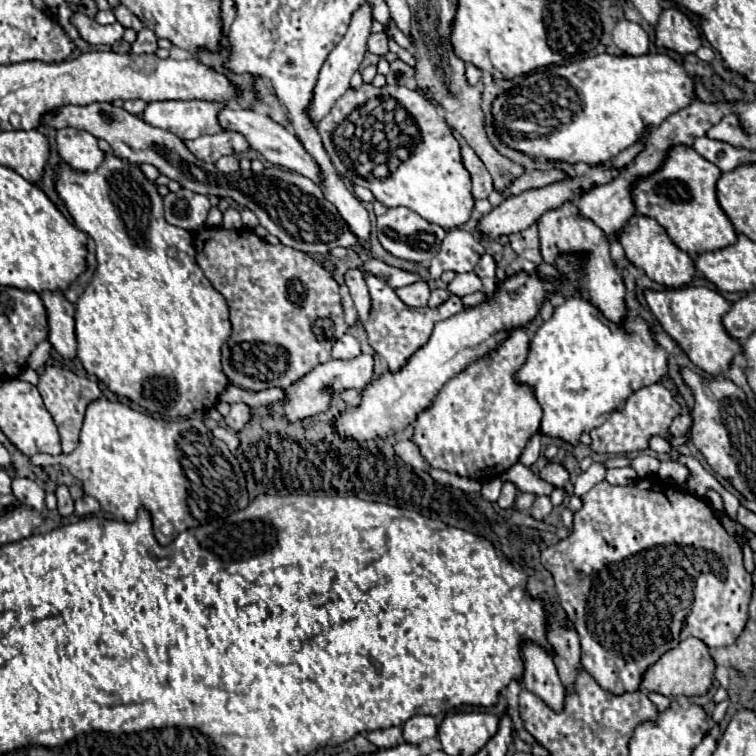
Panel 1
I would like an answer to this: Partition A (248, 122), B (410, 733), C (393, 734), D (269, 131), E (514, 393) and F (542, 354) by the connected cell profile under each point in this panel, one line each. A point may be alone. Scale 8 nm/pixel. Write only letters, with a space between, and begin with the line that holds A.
A D
B
C
E
F

